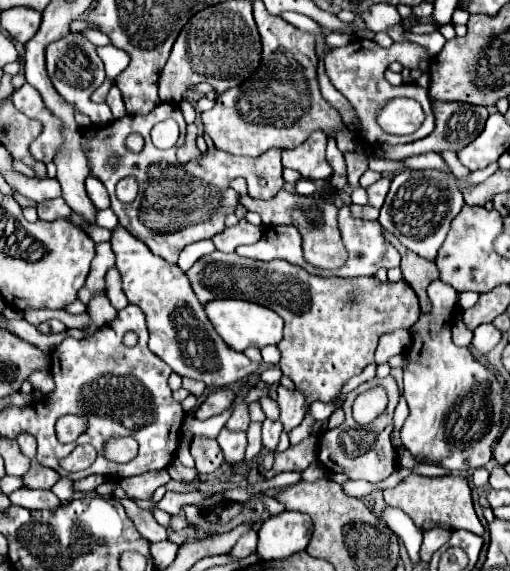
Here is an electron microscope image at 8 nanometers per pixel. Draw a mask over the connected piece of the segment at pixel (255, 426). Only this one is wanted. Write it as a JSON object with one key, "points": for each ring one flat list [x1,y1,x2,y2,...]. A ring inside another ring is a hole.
{"points":[[252,422,252,424,250,424,250,428,248,428,248,448,246,448,244,462,248,462,248,460,254,460,254,458,260,454,260,450,262,450,260,428,262,428,262,424,260,424,260,422]]}

